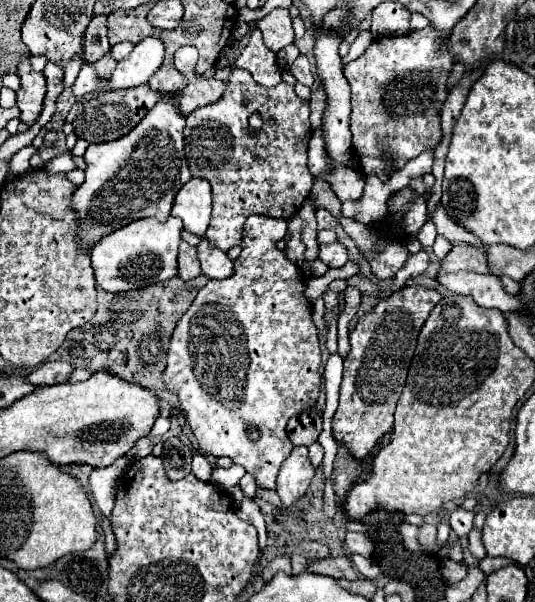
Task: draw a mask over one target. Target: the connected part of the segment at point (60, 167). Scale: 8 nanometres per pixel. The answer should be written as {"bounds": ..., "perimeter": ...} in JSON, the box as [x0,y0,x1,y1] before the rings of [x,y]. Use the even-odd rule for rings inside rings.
{"bounds":[42,153,76,173],"perimeter":[[[62,153],[62,155],[58,155],[56,159],[52,159],[50,163],[44,163],[44,167],[42,167],[46,173],[68,173],[68,171],[72,171],[72,169],[76,169],[76,163],[74,163],[74,159],[72,159],[72,153]]]}

